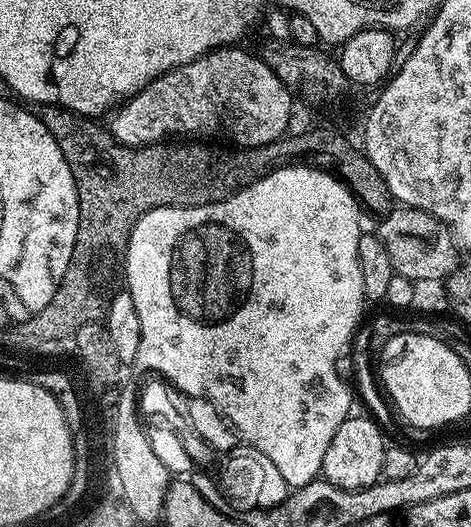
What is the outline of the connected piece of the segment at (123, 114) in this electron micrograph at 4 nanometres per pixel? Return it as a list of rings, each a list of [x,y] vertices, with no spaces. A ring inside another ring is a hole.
[[[240,45],[217,47],[215,51],[207,51],[202,57],[184,63],[173,71],[167,71],[146,84],[131,99],[125,99],[115,108],[116,116],[110,122],[110,130],[114,138],[125,147],[147,147],[150,143],[176,137],[172,135],[188,135],[184,137],[203,137],[208,141],[220,139],[216,141],[227,141],[237,148],[247,149],[272,143],[289,130],[292,99],[294,100],[293,92],[267,67],[259,54],[252,52],[251,55],[250,52],[243,51]]]

